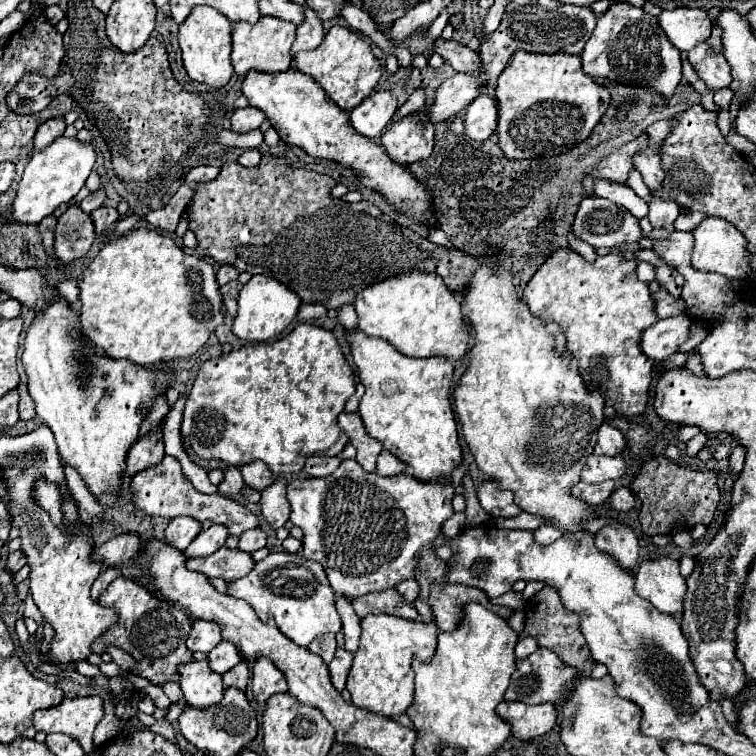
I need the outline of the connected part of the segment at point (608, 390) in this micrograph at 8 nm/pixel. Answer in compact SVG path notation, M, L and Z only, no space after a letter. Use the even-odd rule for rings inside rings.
M560 249L542 263L524 289L524 299L530 311L544 321L554 321L560 325L560 331L566 337L568 353L580 363L580 375L586 389L598 391L606 399L606 405L622 417L634 417L646 411L654 371L654 359L646 357L640 349L640 335L646 327L652 327L658 321L658 315L654 311L654 297L648 283L642 283L636 277L636 265L638 261L620 261L618 255L598 257L594 263L588 263L578 253Z

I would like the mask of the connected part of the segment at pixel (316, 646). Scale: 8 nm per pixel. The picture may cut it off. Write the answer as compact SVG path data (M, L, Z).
M332 633L322 635L322 637L314 639L314 641L308 645L308 649L310 649L312 653L320 655L326 663L330 663L330 661L334 659L334 653L336 653L336 639L334 639Z

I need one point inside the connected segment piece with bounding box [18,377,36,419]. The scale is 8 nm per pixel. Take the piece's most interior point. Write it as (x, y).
(26, 404)

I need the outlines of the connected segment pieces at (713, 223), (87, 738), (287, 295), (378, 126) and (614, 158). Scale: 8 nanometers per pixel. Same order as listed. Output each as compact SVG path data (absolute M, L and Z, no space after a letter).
M708 217L702 221L694 231L694 253L692 253L692 267L702 271L716 271L724 277L732 279L744 279L750 273L750 251L746 247L746 237L726 219L720 217Z
M98 695L64 699L58 707L34 713L34 727L42 733L64 733L74 737L86 753L94 751L92 733L104 717L102 699Z
M254 275L240 291L238 315L234 317L232 333L244 341L270 341L290 325L298 307L300 307L300 299L298 295L294 295L294 291L290 291L272 277Z
M376 91L352 109L350 123L360 135L374 139L380 137L382 129L390 123L396 109L396 97L390 91Z
M642 133L638 139L630 141L622 149L610 153L594 171L584 179L584 189L588 195L592 195L594 179L610 179L612 183L626 183L630 171L634 169L634 155L646 147L646 133Z

